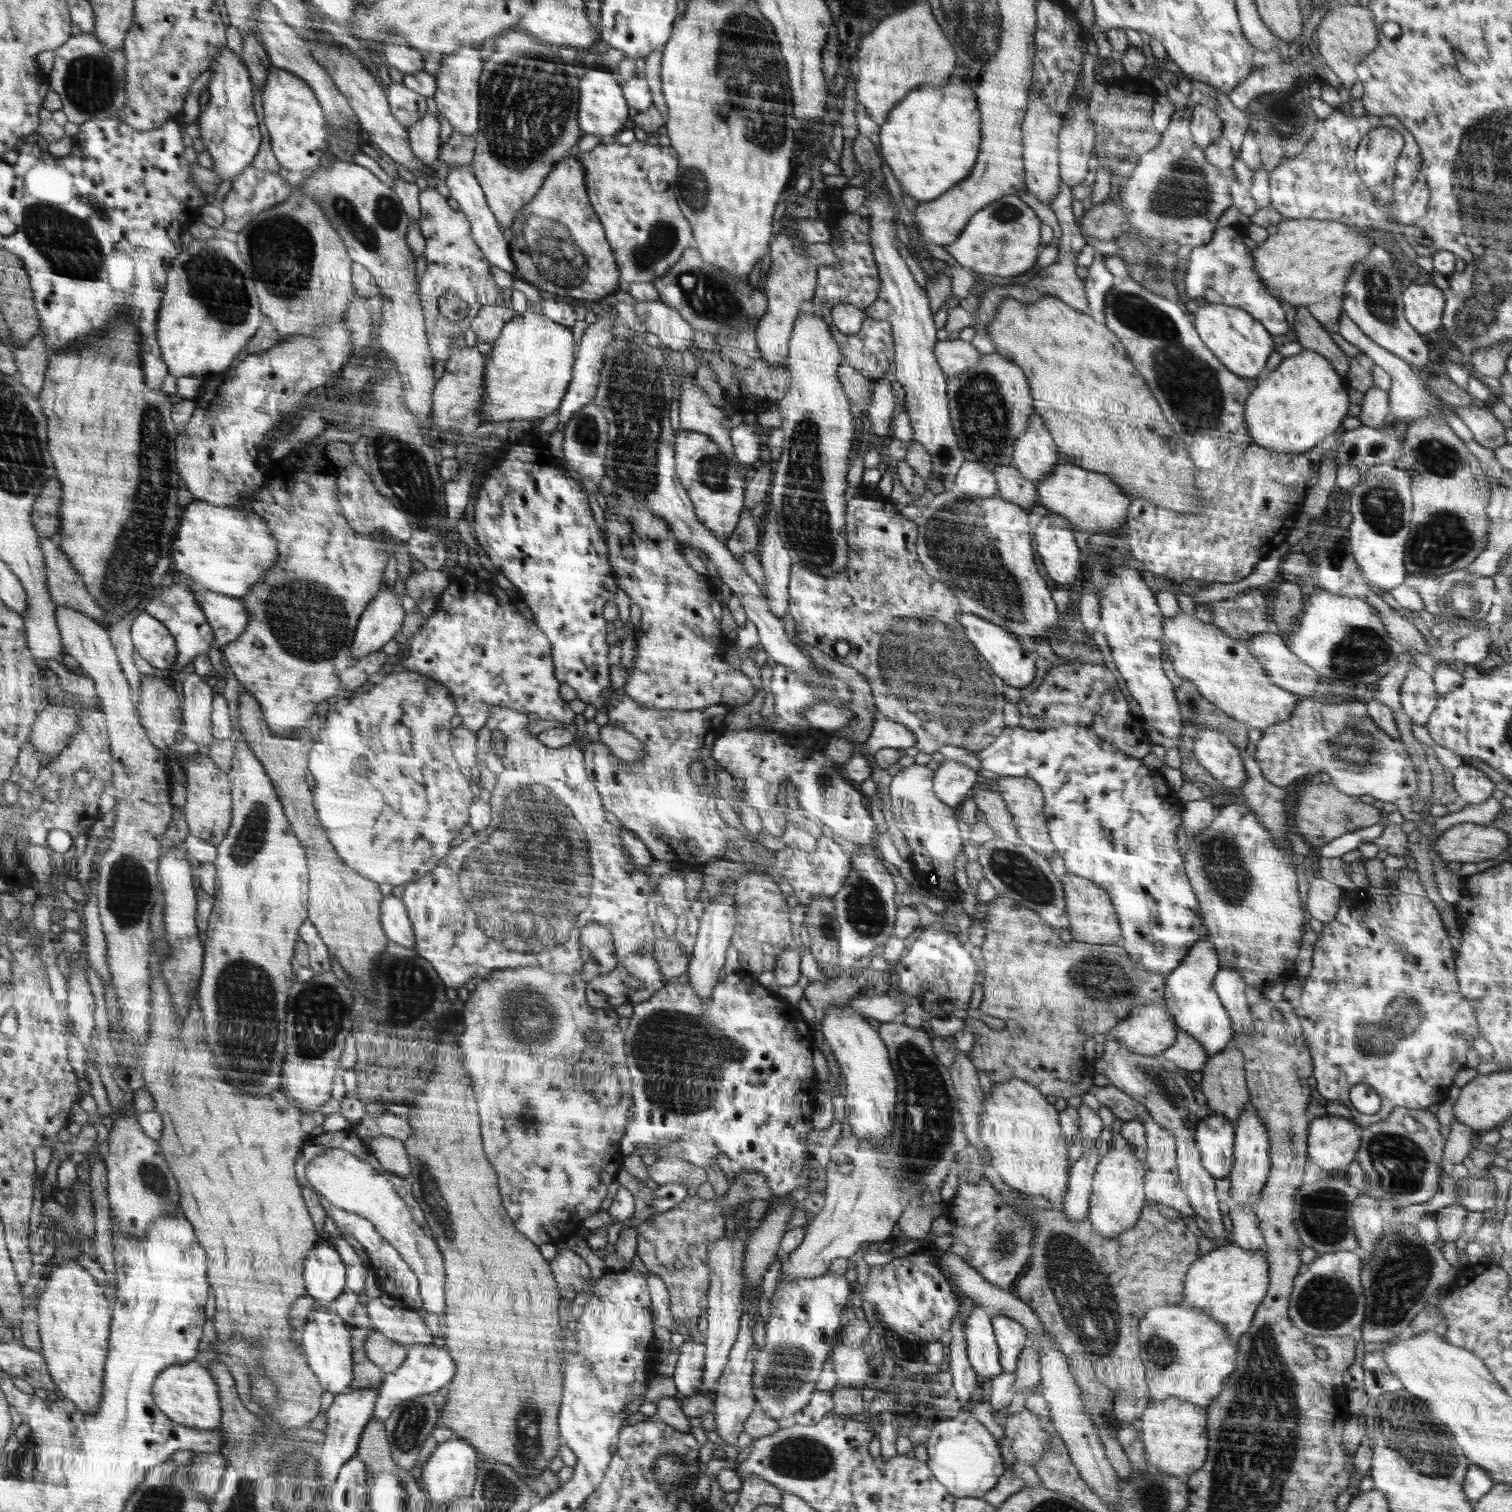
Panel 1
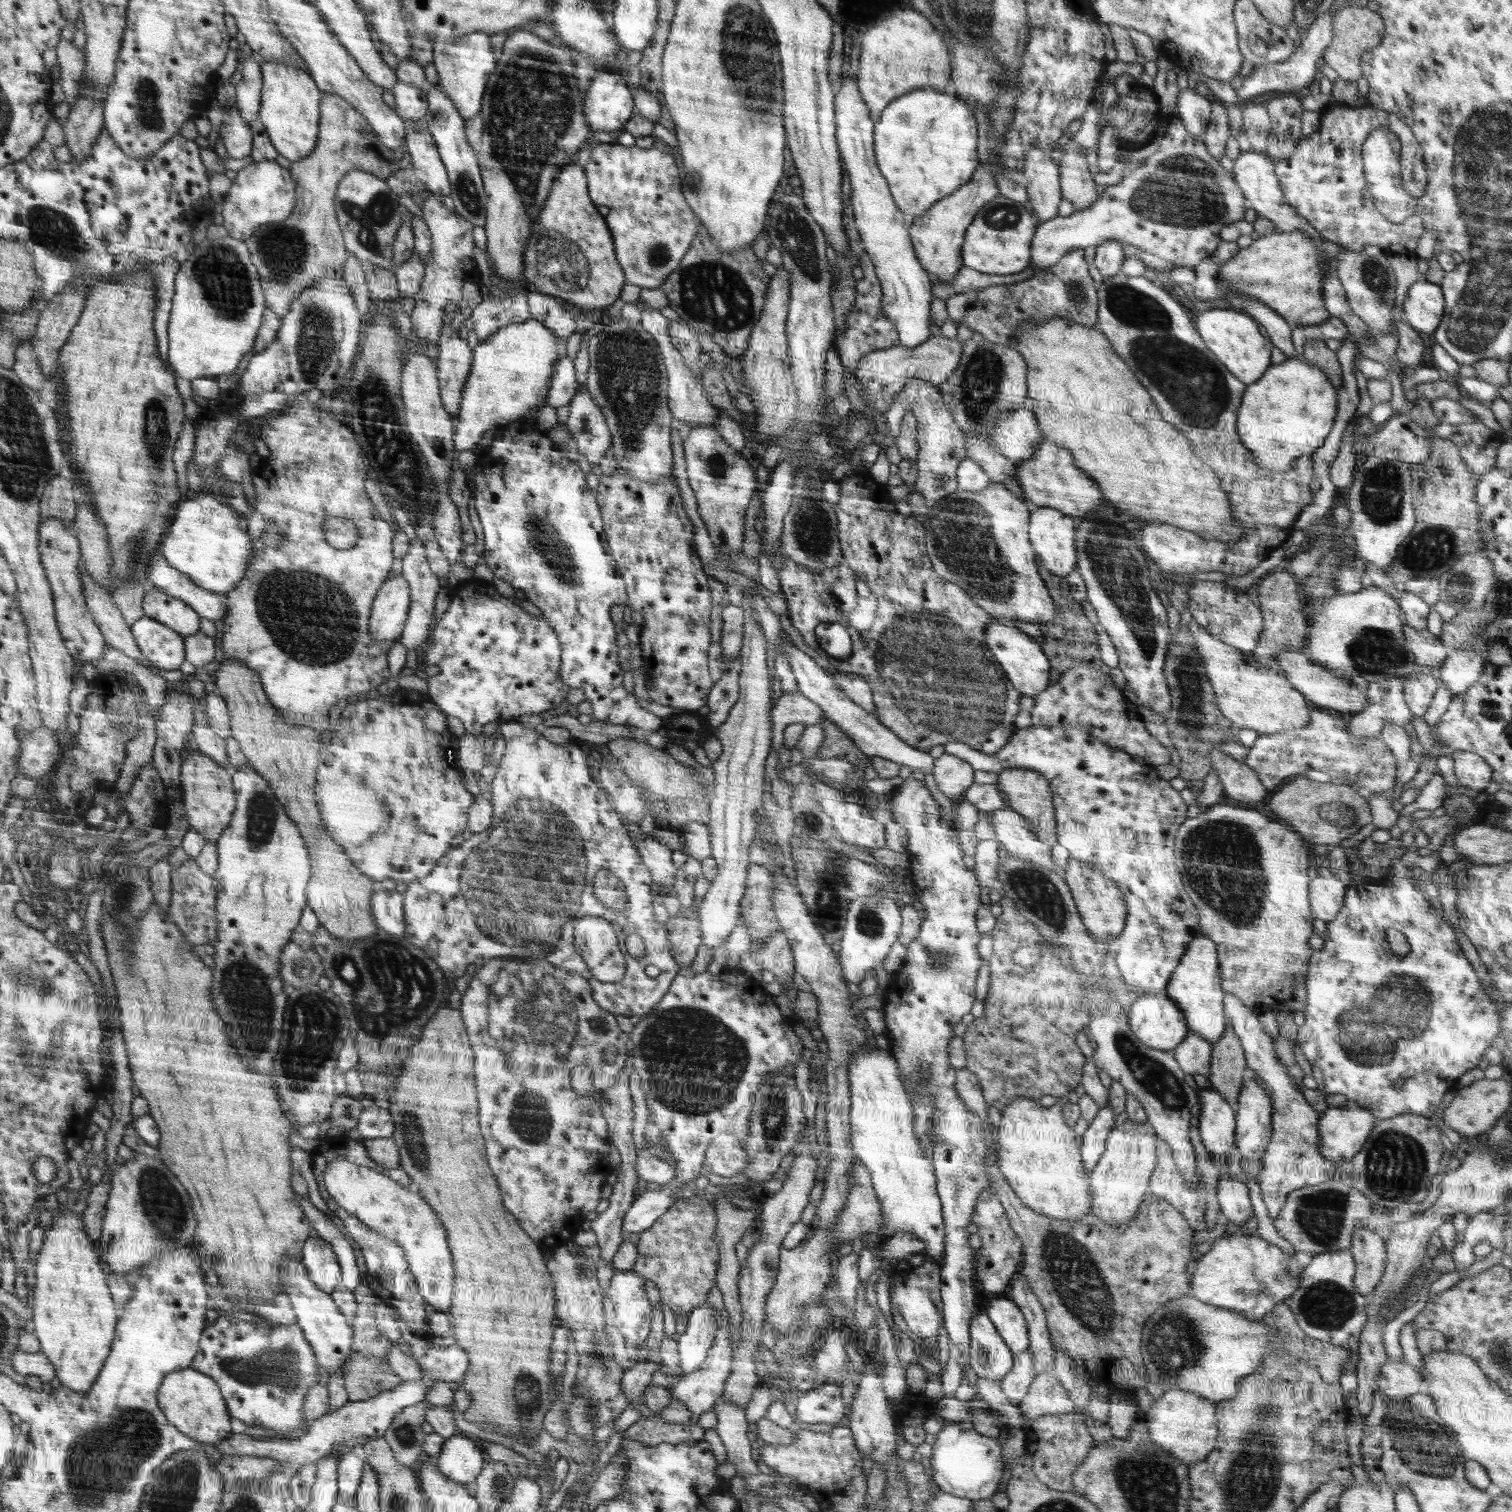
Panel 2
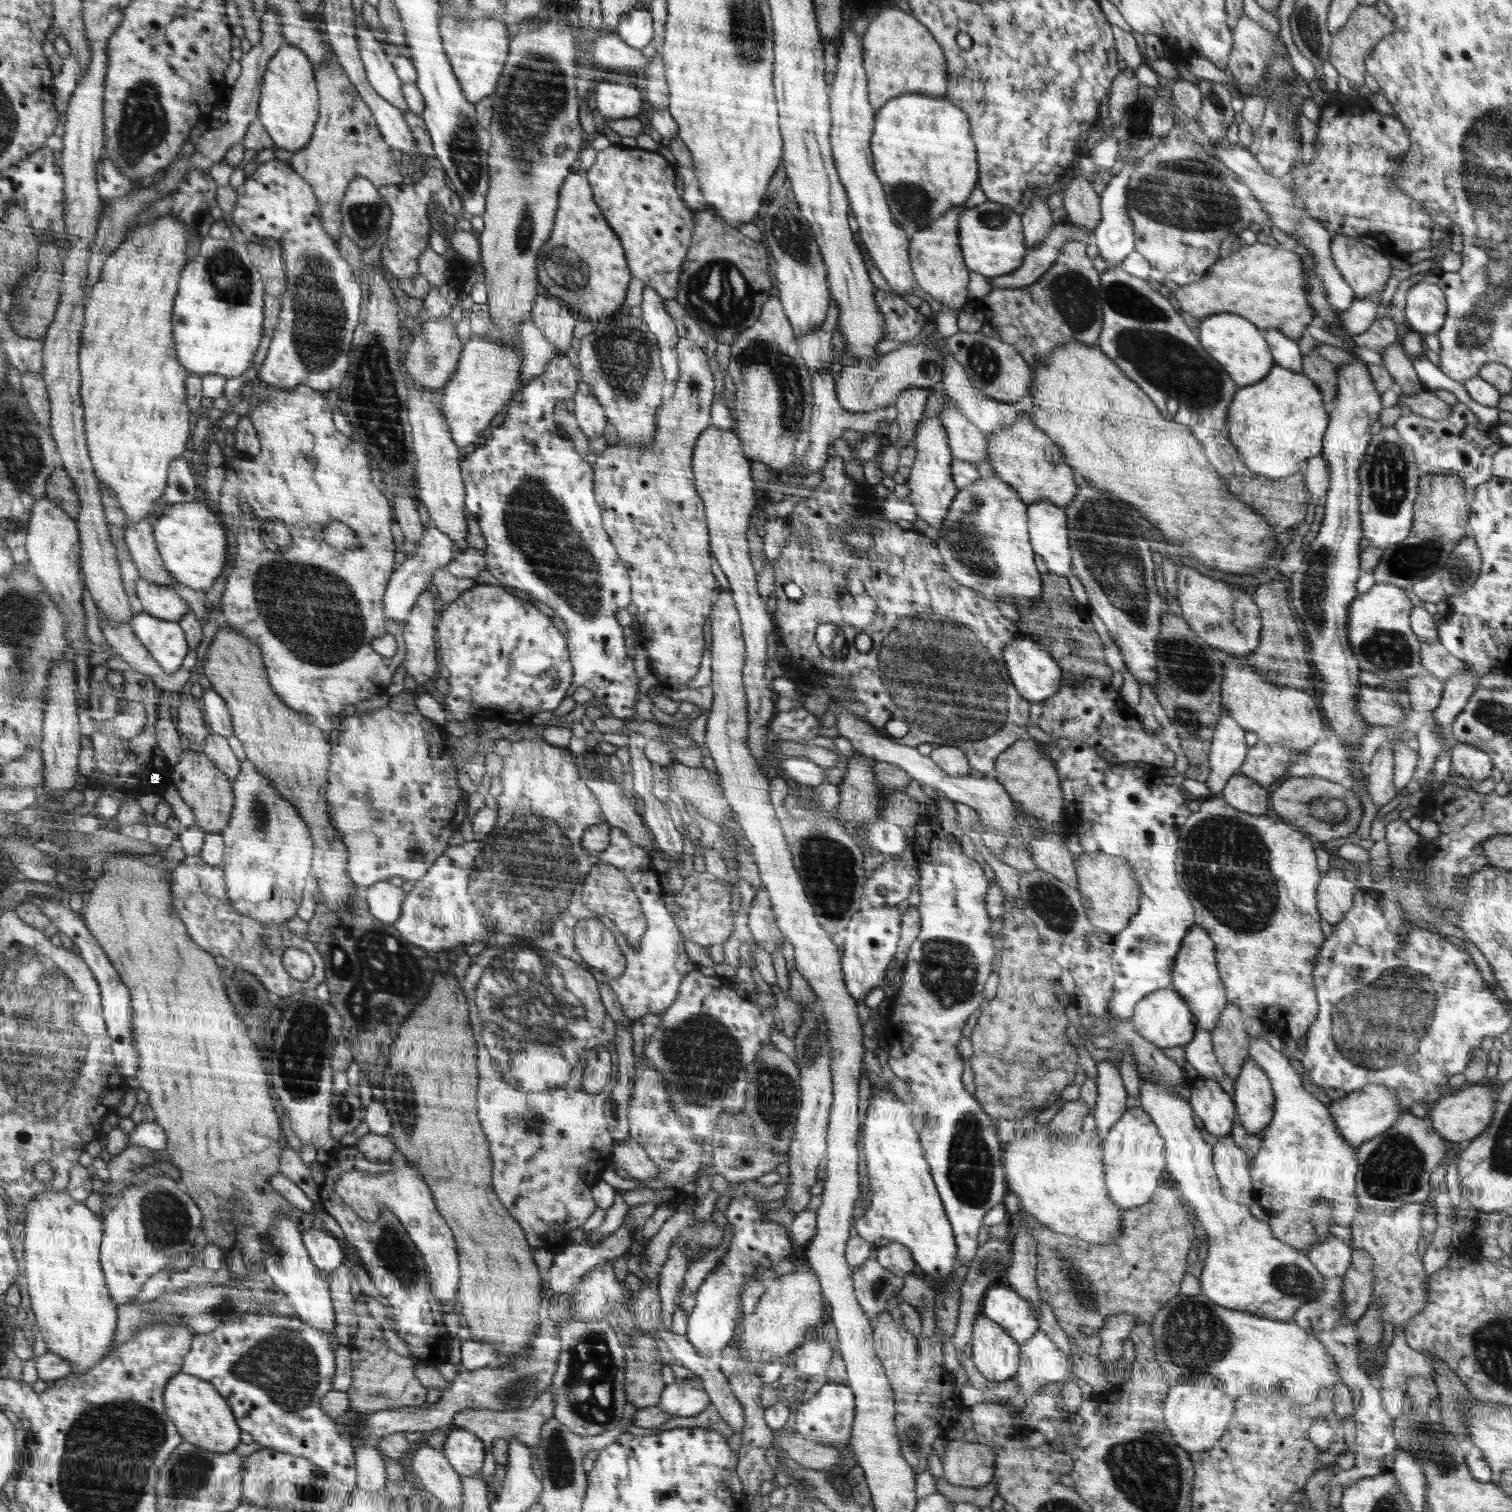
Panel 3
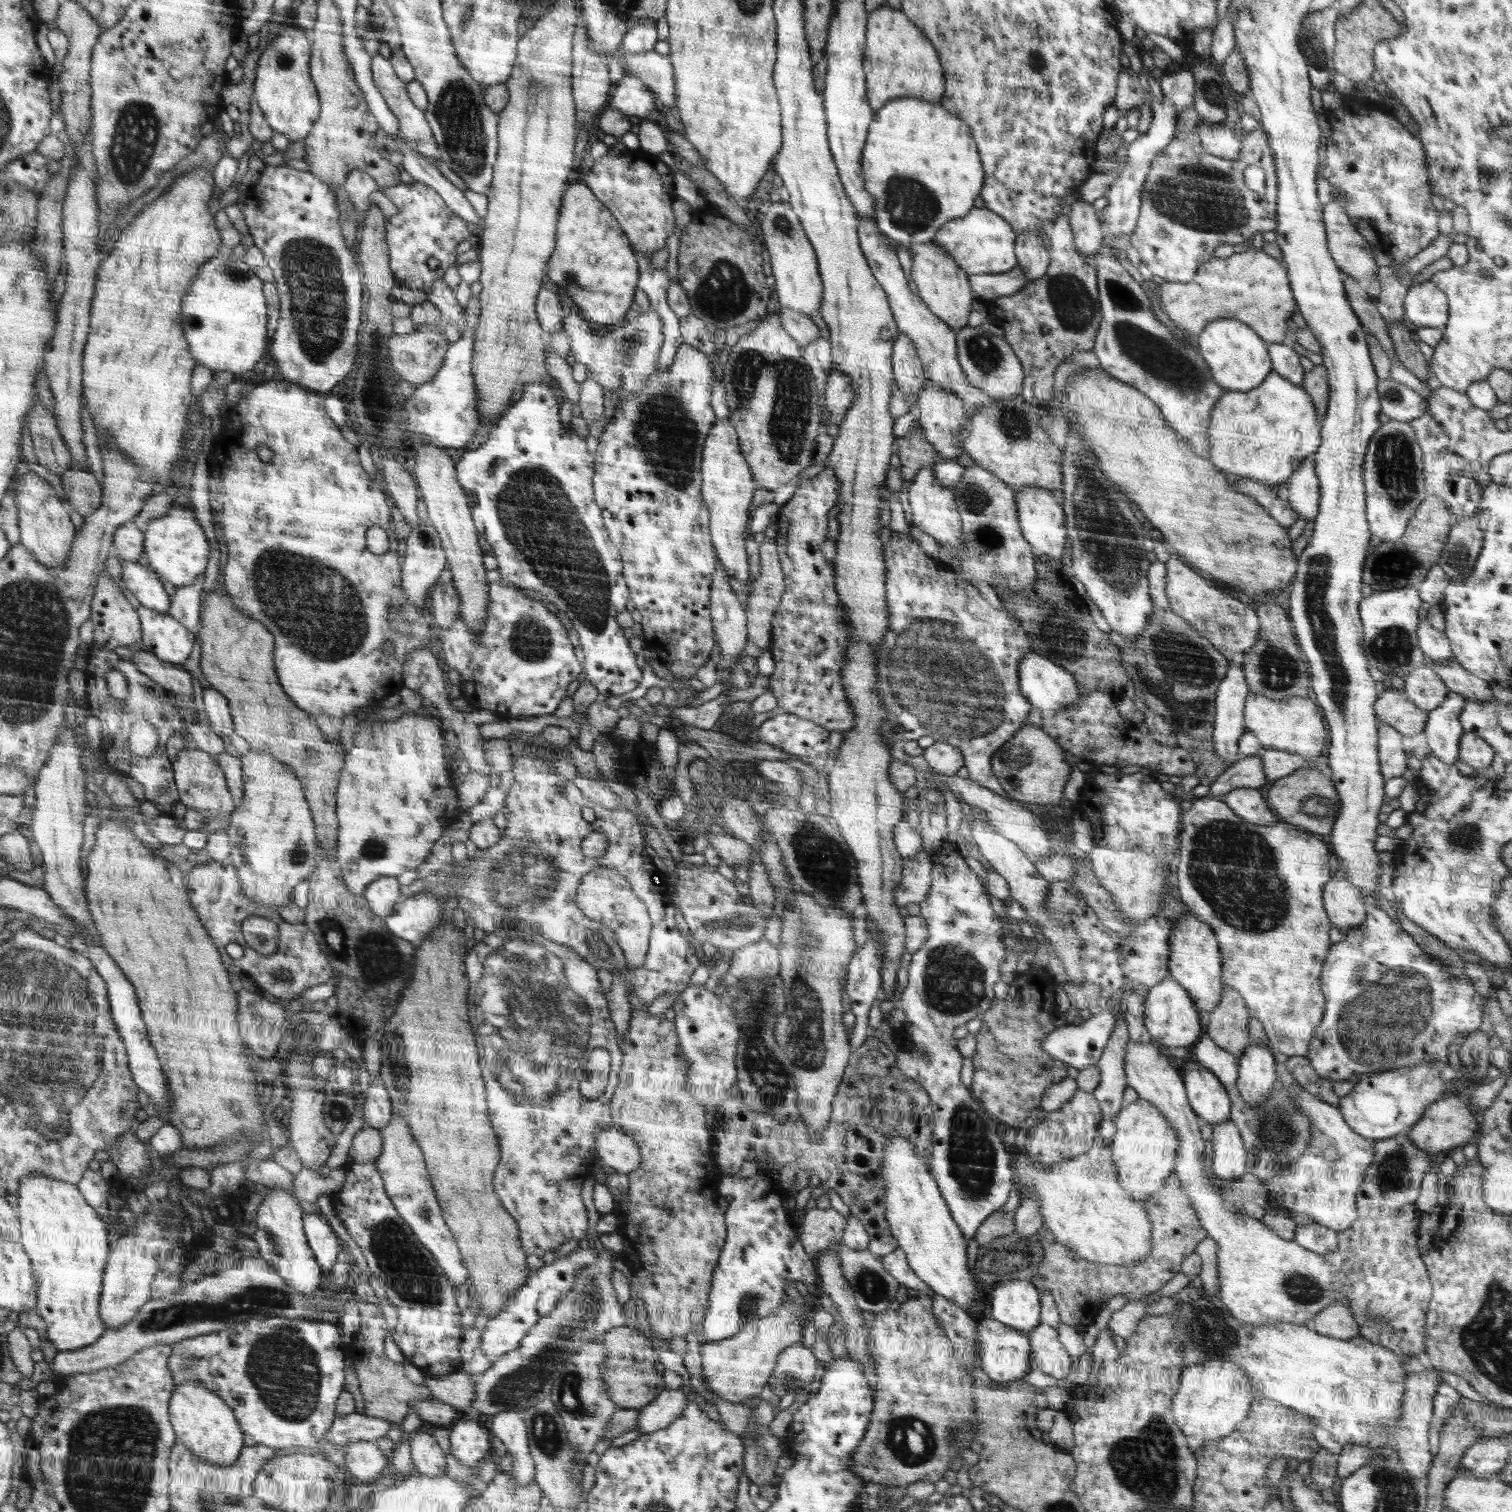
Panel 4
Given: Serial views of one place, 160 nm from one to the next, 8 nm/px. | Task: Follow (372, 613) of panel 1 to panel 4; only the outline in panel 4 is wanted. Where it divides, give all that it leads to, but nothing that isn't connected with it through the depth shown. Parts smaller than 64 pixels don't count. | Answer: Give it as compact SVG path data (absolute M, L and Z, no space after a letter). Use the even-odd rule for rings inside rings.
M421 523L411 528L406 544L402 585L408 601L423 607L428 588L446 569L442 538L431 523Z

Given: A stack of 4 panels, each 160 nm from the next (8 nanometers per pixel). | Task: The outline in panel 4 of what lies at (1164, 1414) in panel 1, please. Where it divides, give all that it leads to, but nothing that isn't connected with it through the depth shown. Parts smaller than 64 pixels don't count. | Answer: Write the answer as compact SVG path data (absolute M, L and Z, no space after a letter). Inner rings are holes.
M1212 1359L1183 1368L1180 1387L1172 1399L1172 1414L1184 1436L1188 1440L1194 1438L1188 1446L1197 1448L1222 1440L1246 1420L1254 1396L1242 1369L1237 1362L1224 1359Z

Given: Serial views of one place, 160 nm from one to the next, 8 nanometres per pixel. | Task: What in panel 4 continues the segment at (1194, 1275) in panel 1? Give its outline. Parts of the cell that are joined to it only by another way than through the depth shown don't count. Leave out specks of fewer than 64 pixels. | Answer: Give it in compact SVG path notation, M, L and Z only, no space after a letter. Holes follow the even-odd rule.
M1129 1042L1124 1057L1124 1070L1127 1086L1134 1088L1142 1100L1156 1106L1161 1114L1172 1123L1177 1132L1179 1142L1175 1160L1174 1174L1180 1179L1182 1190L1189 1196L1192 1206L1196 1209L1200 1224L1207 1236L1218 1245L1218 1299L1226 1306L1234 1319L1250 1326L1268 1326L1276 1323L1292 1323L1310 1325L1316 1314L1332 1305L1334 1301L1350 1303L1350 1313L1358 1323L1359 1334L1370 1340L1372 1344L1381 1344L1391 1350L1398 1360L1408 1360L1411 1356L1418 1357L1425 1352L1425 1321L1433 1289L1429 1282L1422 1254L1418 1250L1417 1241L1422 1235L1420 1222L1422 1212L1415 1203L1403 1206L1395 1215L1381 1217L1380 1220L1370 1218L1357 1219L1350 1228L1338 1231L1338 1250L1328 1256L1318 1256L1314 1252L1301 1248L1296 1242L1288 1241L1276 1233L1262 1221L1248 1214L1238 1213L1233 1202L1220 1196L1212 1181L1207 1177L1204 1167L1205 1140L1200 1135L1200 1118L1192 1110L1183 1077L1171 1065L1167 1057L1162 1055L1158 1046Z

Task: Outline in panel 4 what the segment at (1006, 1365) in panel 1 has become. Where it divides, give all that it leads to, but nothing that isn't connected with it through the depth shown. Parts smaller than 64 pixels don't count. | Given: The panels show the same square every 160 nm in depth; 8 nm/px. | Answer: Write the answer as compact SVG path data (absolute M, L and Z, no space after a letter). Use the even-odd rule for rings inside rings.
M1029 1280L1000 1283L993 1291L991 1318L1029 1336L1042 1323L1041 1297Z

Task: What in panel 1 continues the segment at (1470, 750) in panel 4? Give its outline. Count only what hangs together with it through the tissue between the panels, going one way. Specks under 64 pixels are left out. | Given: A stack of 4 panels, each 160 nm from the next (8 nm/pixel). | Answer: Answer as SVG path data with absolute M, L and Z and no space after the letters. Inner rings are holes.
M1471 765L1458 766L1453 772L1454 790L1468 804L1482 804L1492 797L1495 785L1480 770Z

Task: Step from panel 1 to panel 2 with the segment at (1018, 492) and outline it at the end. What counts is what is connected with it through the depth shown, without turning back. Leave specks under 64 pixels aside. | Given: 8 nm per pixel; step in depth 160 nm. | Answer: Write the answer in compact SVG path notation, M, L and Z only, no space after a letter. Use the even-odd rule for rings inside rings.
M966 436L966 458L972 459L991 478L992 483L1002 483L1005 478L1016 479L1018 469L1013 460L990 446L984 437Z

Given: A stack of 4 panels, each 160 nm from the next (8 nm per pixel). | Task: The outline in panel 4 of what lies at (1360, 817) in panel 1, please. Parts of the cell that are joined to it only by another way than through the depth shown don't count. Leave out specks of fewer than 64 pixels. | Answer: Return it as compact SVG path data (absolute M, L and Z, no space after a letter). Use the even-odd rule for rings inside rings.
M1300 768L1289 776L1274 781L1272 788L1268 789L1267 803L1283 823L1298 826L1301 831L1327 839L1340 814L1340 796L1336 793L1332 781L1318 770Z

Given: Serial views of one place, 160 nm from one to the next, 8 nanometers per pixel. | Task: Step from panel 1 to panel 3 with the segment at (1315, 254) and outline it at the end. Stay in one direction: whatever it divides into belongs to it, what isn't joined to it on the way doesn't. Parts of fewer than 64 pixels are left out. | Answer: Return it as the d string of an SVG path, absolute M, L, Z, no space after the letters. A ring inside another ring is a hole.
M1260 242L1244 247L1236 246L1230 256L1218 259L1210 267L1206 278L1192 284L1182 285L1176 292L1171 293L1171 298L1176 306L1180 306L1178 312L1188 312L1194 318L1202 320L1206 316L1216 315L1217 313L1233 313L1252 322L1262 332L1270 328L1278 329L1284 336L1298 342L1304 329L1316 322L1316 315L1314 315L1312 306L1308 303L1304 269L1304 257L1300 255L1297 249L1287 250L1281 245L1272 246Z

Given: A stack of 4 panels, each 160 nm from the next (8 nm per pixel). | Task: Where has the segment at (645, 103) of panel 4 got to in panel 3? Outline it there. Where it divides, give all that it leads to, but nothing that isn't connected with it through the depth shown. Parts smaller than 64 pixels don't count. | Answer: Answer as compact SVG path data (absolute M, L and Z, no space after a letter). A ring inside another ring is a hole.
M600 82L595 84L592 106L600 111L606 121L627 119L642 112L642 96L637 88L618 84L618 82Z

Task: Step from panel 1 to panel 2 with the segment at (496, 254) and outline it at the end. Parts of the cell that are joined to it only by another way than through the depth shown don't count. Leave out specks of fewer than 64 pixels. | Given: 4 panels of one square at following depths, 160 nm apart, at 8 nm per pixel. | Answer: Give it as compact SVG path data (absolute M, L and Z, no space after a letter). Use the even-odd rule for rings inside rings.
M427 83L424 89L427 93L427 113L422 121L434 138L440 158L446 167L451 188L449 196L454 202L454 212L464 217L464 220L484 227L487 222L487 193L483 187L483 175L479 167L477 150L473 148L467 137L466 120L460 116L455 104L440 88L440 84Z

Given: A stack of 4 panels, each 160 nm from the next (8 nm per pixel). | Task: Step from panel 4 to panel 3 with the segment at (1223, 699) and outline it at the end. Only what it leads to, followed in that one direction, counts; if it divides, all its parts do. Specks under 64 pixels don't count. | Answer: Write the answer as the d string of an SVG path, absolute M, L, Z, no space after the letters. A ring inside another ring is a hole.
M1221 704L1221 715L1209 752L1210 773L1205 783L1211 797L1219 796L1228 780L1238 774L1249 749L1245 741L1246 733L1247 730L1222 709Z

